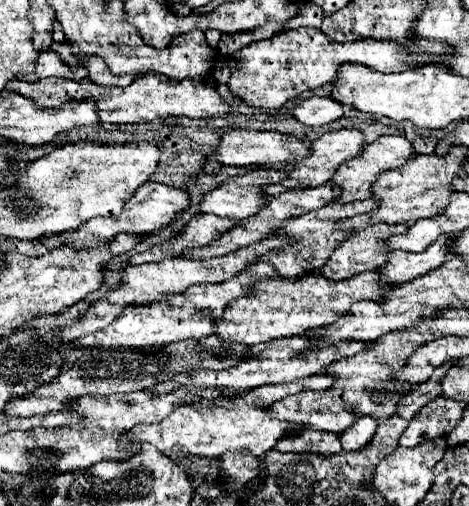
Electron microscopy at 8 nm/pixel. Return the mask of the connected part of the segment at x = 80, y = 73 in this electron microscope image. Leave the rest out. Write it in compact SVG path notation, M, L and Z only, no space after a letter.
M41 50L39 60L37 60L37 76L39 78L49 78L49 76L63 76L67 80L83 80L87 78L85 68L71 68L67 66L59 54L53 50Z

